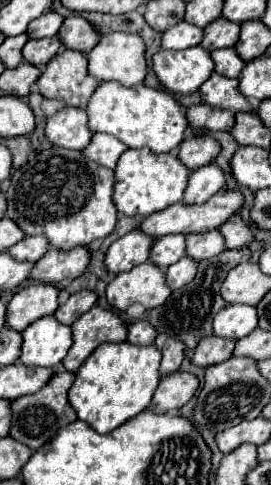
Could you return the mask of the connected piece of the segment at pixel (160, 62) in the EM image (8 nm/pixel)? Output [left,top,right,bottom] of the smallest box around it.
[153,47,213,93]

